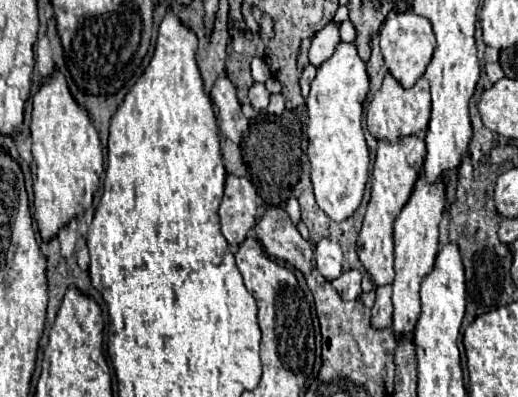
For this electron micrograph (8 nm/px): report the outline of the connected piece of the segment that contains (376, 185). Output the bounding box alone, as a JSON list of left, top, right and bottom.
[357,135,425,287]

